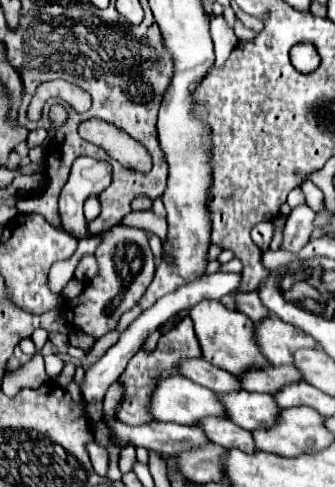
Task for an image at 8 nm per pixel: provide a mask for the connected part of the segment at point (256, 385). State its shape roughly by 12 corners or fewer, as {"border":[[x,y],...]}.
{"border":[[293,365],[251,369],[239,379],[245,391],[275,395],[303,381]]}

